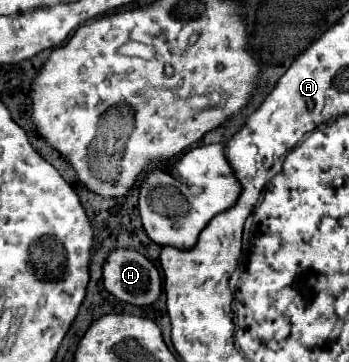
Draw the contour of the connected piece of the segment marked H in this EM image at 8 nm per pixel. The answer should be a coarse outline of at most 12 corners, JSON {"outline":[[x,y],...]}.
{"outline":[[112,250],[104,288],[132,306],[162,292],[156,266],[136,250]]}

